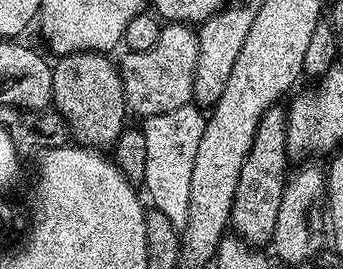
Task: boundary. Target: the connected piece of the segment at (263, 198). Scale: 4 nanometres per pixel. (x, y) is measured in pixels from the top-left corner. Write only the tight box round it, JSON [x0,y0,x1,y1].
[230,105,290,245]

